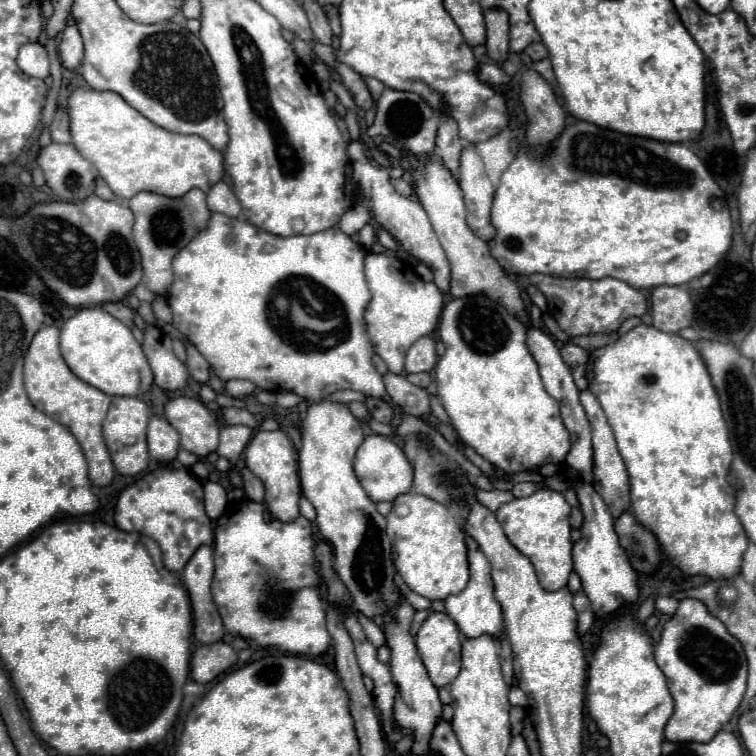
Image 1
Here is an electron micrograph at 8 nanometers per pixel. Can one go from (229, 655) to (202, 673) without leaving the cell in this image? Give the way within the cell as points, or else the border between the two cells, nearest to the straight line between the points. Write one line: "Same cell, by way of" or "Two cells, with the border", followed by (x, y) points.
Same cell, by way of (202, 671)

